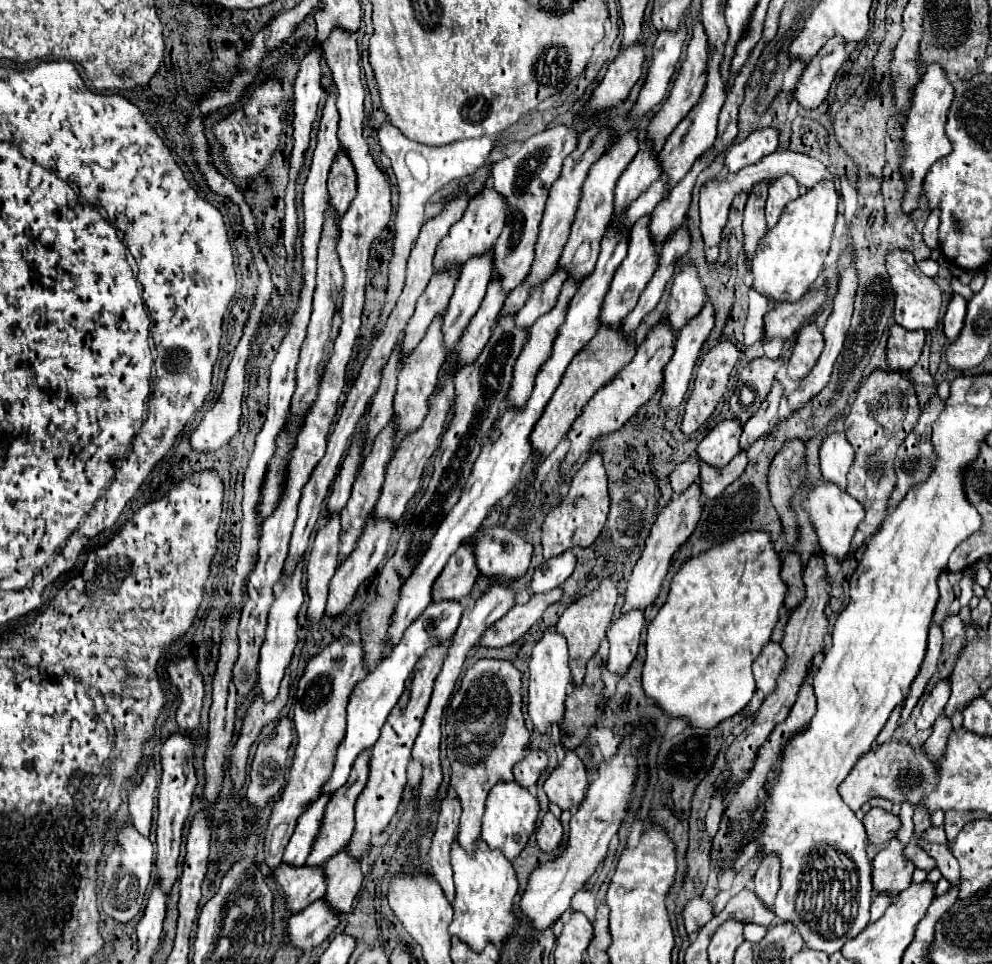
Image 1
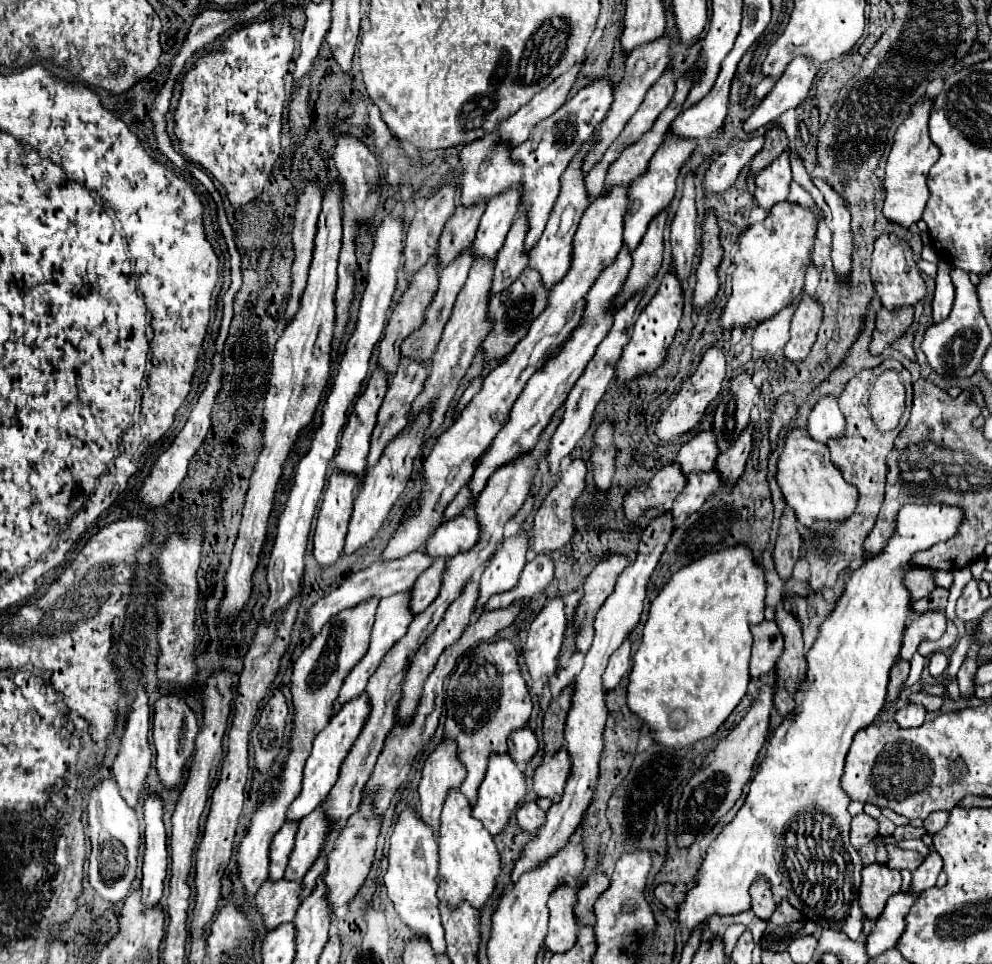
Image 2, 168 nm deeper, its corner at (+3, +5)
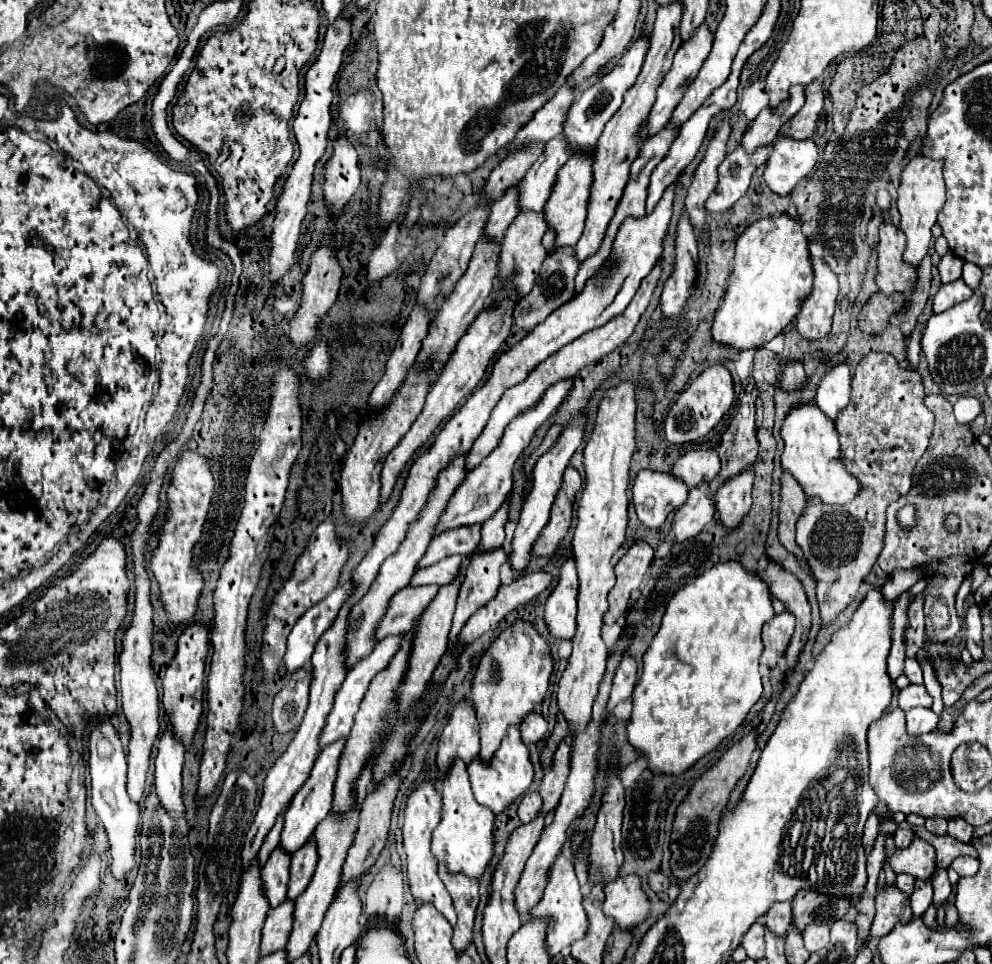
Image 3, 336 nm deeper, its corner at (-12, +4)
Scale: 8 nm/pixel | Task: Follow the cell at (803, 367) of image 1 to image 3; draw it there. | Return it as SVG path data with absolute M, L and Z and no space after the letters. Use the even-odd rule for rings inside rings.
M814 259L812 265L814 265L814 289L796 317L796 329L804 339L816 341L824 339L830 333L832 317L836 311L838 279L830 271L830 267L820 259Z

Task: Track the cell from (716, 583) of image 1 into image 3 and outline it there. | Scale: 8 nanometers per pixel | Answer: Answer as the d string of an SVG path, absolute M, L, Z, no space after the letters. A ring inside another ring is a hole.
M738 561L718 563L676 591L666 607L660 631L644 655L642 675L632 693L634 711L628 723L630 743L648 757L648 767L654 773L684 773L700 757L714 751L744 721L750 707L762 695L758 659L764 643L760 631L764 621L772 617L774 609L768 585Z

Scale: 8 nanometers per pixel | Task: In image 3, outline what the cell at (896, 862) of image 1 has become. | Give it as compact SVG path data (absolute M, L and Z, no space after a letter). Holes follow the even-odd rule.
M880 885L876 895L876 917L870 929L872 939L888 935L896 923L912 917L910 897L898 889L898 885Z

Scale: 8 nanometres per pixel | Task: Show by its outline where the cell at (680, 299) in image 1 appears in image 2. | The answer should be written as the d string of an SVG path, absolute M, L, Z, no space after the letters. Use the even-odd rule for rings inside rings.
M689 172L685 178L683 196L671 222L671 246L673 246L673 268L681 280L687 280L693 270L693 258L697 250L697 210L695 210L693 172Z

